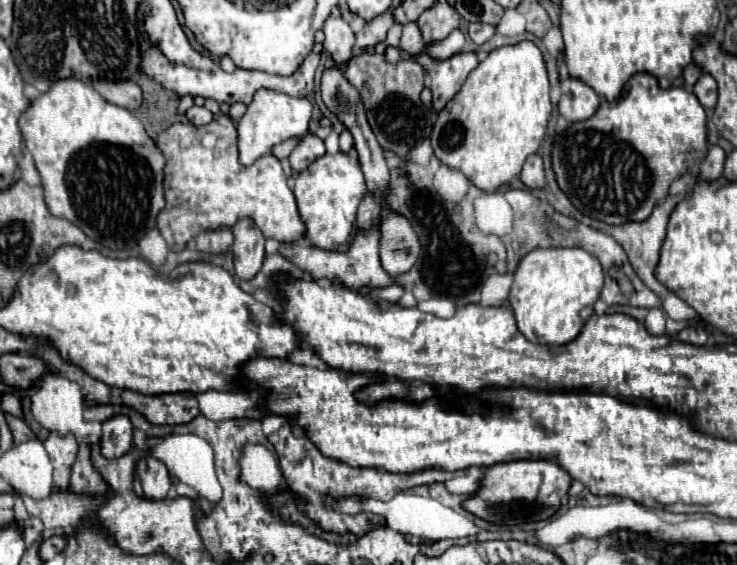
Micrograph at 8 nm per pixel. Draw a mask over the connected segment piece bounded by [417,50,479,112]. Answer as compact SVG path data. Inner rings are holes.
M425 50L419 54L417 62L425 68L427 76L431 78L431 92L433 92L433 110L439 112L447 106L447 102L459 92L467 74L479 64L475 52L465 52L447 60L433 60Z

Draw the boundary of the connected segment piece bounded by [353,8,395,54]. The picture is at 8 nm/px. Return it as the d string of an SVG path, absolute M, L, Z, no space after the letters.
M389 8L385 14L373 18L371 22L367 22L363 26L363 30L357 34L357 42L355 42L355 48L353 52L359 54L363 52L365 46L375 46L379 42L383 42L387 38L387 32L389 28L395 24L395 16L393 16L393 8Z

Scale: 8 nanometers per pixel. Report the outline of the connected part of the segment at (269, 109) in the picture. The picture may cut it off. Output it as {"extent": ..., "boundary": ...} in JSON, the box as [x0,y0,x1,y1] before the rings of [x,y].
{"extent":[239,90,313,166],"boundary":[[[259,90],[253,96],[253,102],[247,106],[245,116],[241,118],[239,130],[239,162],[245,166],[253,164],[263,154],[269,154],[271,148],[283,140],[305,136],[309,132],[313,104],[307,98],[293,98],[275,90]]]}

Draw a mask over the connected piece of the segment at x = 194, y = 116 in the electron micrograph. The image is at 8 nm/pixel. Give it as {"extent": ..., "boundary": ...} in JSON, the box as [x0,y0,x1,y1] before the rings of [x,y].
{"extent":[185,106,213,126],"boundary":[[[191,106],[185,116],[193,126],[205,126],[213,120],[213,114],[205,106]]]}

